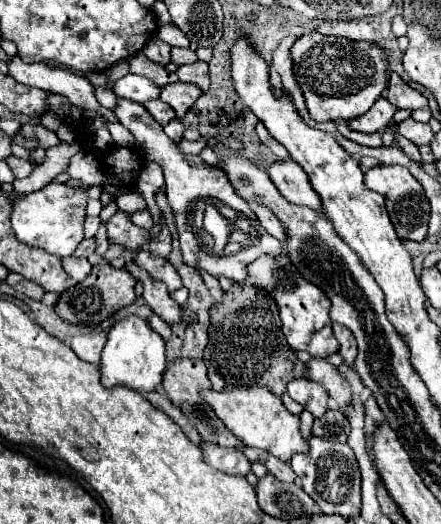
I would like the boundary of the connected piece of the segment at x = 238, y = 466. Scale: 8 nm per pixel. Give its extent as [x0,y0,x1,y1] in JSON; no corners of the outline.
[203,443,251,477]

